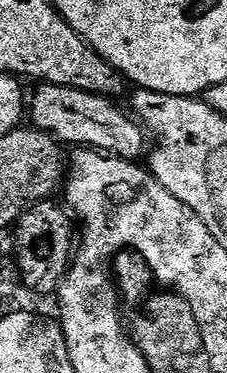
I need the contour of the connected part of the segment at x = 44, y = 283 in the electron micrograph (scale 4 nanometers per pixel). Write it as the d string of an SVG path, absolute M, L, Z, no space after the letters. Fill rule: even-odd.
M53 200L41 201L33 205L16 222L16 237L25 248L20 257L22 279L27 287L38 295L57 294L71 267L76 249L75 222L73 225L71 214L62 205L61 208L55 203Z

